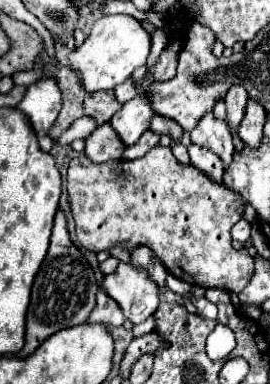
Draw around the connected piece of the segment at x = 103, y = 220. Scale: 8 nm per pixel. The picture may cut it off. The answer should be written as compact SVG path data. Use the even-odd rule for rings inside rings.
M156 145L154 149L150 149L150 153L146 153L146 157L138 161L94 163L82 155L70 161L68 173L70 207L76 221L76 235L82 247L98 253L114 247L114 243L118 241L122 241L130 249L134 249L134 245L150 245L156 249L156 255L162 259L164 267L190 285L200 285L204 289L218 287L236 295L248 285L254 273L254 259L248 255L248 251L236 251L232 247L231 237L232 225L242 219L244 213L240 195L214 185L192 165L182 167L172 155L170 147Z

